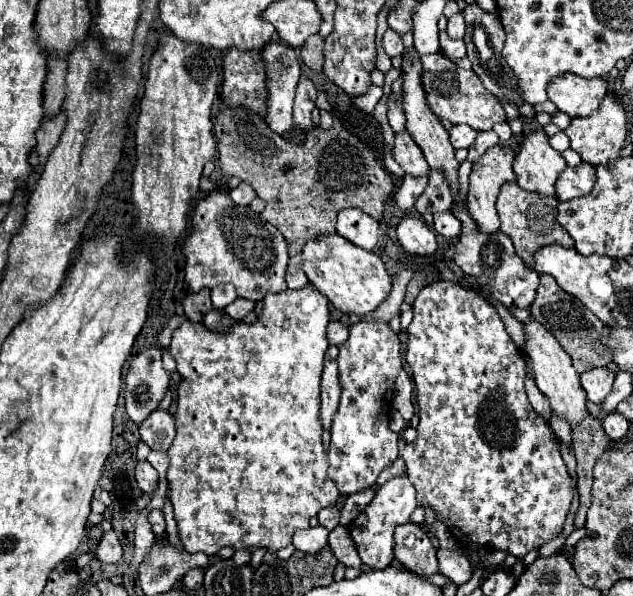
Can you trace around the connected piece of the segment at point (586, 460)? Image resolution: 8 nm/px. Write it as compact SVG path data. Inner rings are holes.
M592 415L582 421L584 425L578 425L578 429L572 431L572 443L574 443L574 455L576 455L576 473L578 473L578 493L580 493L580 507L574 517L574 527L584 527L586 511L590 507L590 489L592 489L592 469L596 459L604 453L610 439L606 437L600 419L594 419Z

